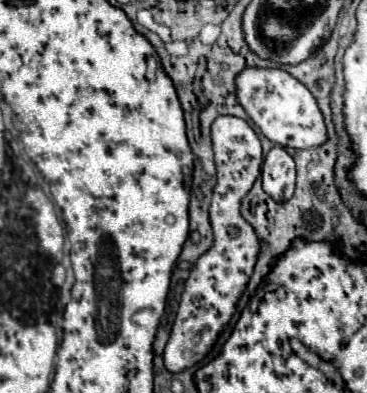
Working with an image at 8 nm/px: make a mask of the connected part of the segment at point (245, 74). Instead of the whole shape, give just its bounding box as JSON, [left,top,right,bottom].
[237,67,327,147]

